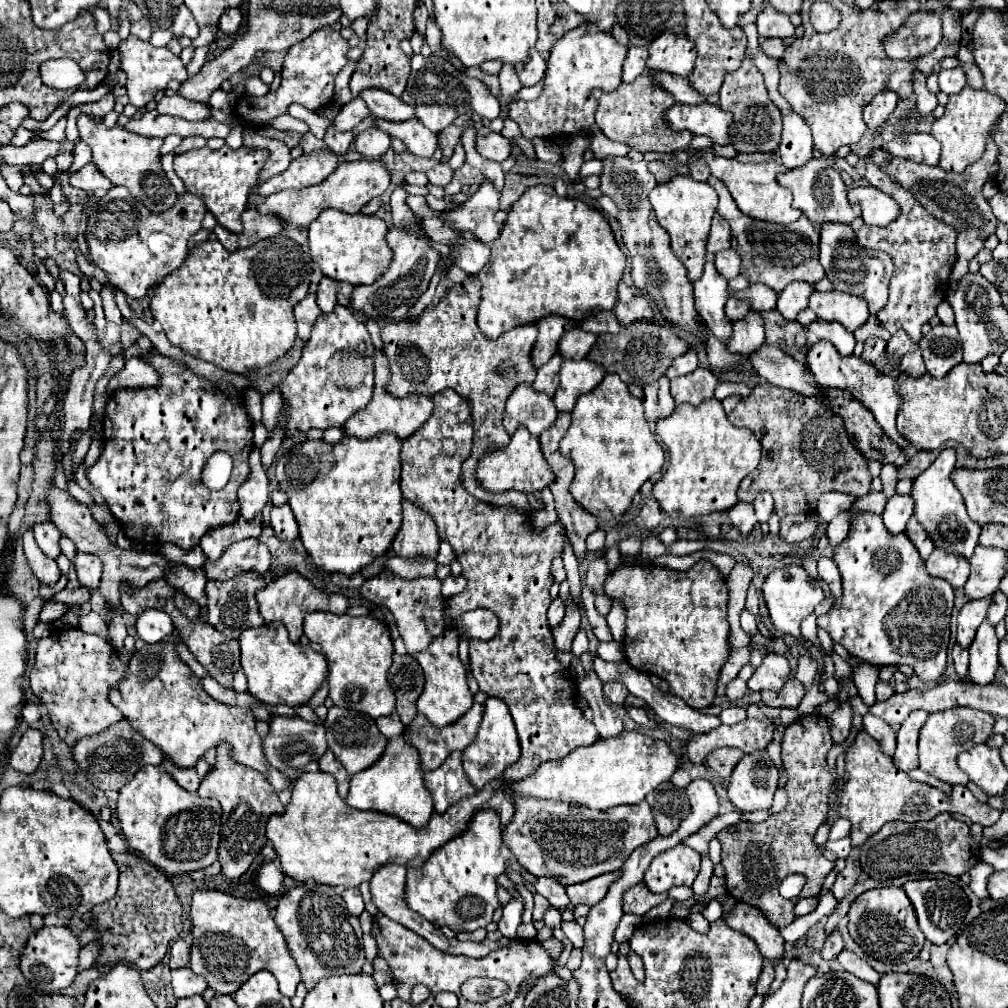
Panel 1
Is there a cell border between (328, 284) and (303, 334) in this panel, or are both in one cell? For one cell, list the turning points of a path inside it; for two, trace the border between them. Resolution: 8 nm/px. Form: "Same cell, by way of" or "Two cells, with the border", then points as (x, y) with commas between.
Two cells, with the border (315, 294), (317, 298), (317, 303), (319, 304), (319, 307), (322, 309), (323, 313)

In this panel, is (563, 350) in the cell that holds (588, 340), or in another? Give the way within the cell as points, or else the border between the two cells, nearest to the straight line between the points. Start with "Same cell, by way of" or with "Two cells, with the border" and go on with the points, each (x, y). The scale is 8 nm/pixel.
Same cell, by way of (576, 346)

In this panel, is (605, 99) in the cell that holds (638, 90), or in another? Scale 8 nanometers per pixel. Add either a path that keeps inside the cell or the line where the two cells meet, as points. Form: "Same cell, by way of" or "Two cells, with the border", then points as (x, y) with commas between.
Same cell, by way of (621, 94)

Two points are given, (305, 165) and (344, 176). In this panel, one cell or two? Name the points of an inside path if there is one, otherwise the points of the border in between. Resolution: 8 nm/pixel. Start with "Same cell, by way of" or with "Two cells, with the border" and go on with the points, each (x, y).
Two cells, with the border (261, 199), (278, 192), (309, 188), (310, 186), (320, 184), (320, 182), (327, 180), (328, 176), (331, 176), (336, 171), (339, 163)

